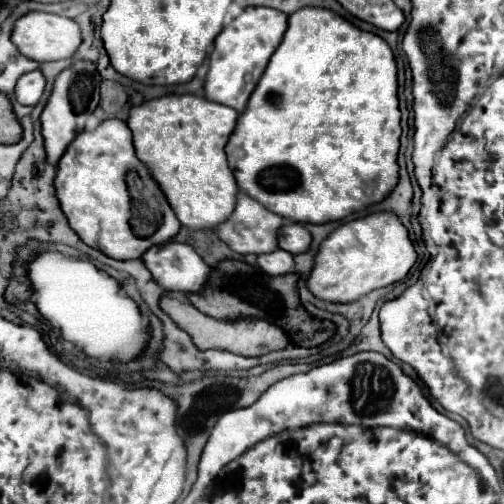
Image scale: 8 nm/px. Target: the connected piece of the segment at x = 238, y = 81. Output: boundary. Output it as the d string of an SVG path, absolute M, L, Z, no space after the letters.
M266 6L246 8L238 18L234 18L216 36L214 50L210 54L210 70L204 82L204 96L210 102L218 102L228 108L234 108L236 112L242 112L250 98L250 90L256 88L270 56L282 42L286 26L288 26L288 16L280 10Z

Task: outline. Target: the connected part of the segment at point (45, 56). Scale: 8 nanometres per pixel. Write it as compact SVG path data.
M30 12L14 22L12 42L26 58L36 62L52 62L52 60L70 58L78 50L82 36L80 36L78 24L70 18L48 14L48 12Z

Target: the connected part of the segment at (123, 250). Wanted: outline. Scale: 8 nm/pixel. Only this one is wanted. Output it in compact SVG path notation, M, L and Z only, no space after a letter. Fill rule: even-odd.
M110 118L94 130L78 132L56 164L54 188L70 228L84 244L110 258L140 258L150 246L168 242L180 230L180 222L158 182L150 176L148 166L134 154L132 134L124 120ZM128 170L130 188L126 182Z

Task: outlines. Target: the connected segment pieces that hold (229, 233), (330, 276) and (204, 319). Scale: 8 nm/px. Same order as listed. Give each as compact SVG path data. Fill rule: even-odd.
M238 192L236 208L234 208L230 220L218 224L214 228L214 232L234 252L240 252L240 254L260 254L260 250L262 250L262 254L266 254L266 252L274 252L276 250L276 230L278 230L278 226L282 226L282 222L284 220L278 214L266 210L260 202L256 202L248 194Z
M390 212L370 214L338 226L320 244L314 268L306 280L308 290L324 302L354 302L362 294L402 280L416 262L408 230Z
M162 296L160 298L160 308L166 314L170 314L170 318L182 330L186 330L192 336L194 344L200 350L206 350L206 348L222 348L222 350L230 350L230 352L242 354L242 356L260 356L260 354L268 354L272 350L282 350L282 348L288 346L286 334L278 326L274 326L274 324L270 324L270 322L266 322L262 318L250 318L248 316L248 318L238 318L238 320L232 320L232 322L230 320L214 320L214 318L202 314L192 304L180 302L180 300L170 298L170 296Z

